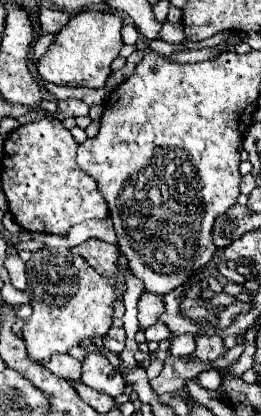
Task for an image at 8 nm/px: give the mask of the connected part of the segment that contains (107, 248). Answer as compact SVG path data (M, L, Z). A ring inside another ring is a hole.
M87 240L81 246L71 248L75 254L83 256L99 274L115 276L115 296L123 300L127 292L127 276L119 268L119 248L115 244L107 244L103 240Z

